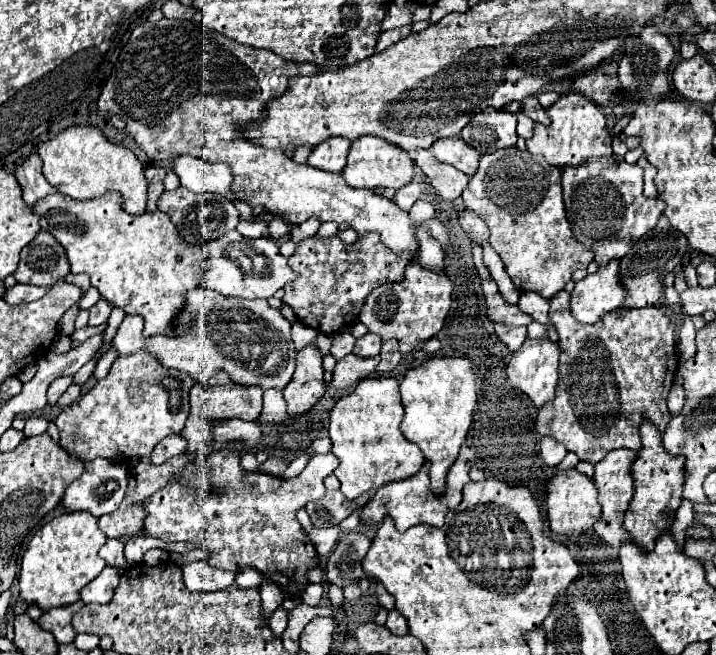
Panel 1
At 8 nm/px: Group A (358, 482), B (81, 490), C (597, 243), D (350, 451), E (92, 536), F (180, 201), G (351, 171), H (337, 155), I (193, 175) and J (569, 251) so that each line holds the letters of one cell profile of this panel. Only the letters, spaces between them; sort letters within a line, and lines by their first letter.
A D
B
C
E
F
G
H
I
J

